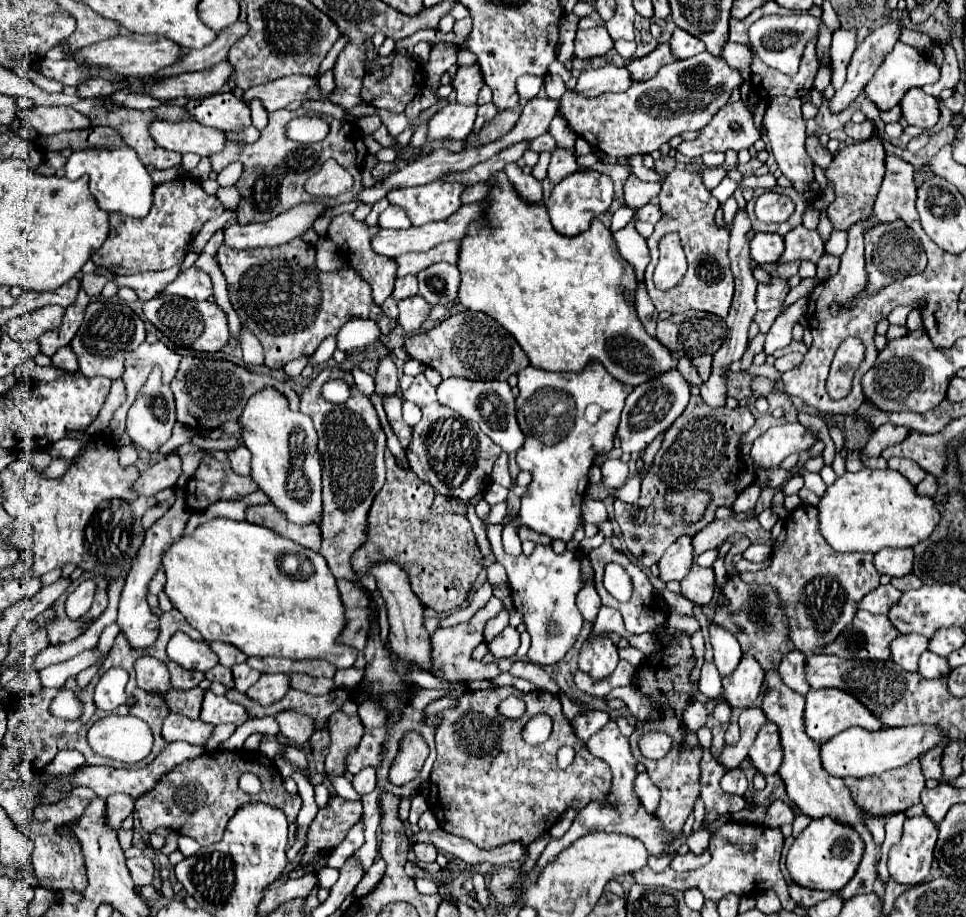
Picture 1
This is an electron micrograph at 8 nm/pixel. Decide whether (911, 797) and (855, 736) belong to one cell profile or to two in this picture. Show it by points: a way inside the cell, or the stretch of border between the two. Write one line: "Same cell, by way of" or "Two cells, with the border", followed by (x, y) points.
Two cells, with the border (857, 779), (878, 776), (880, 773), (884, 773), (884, 771), (896, 770), (897, 768), (907, 766), (914, 759)

